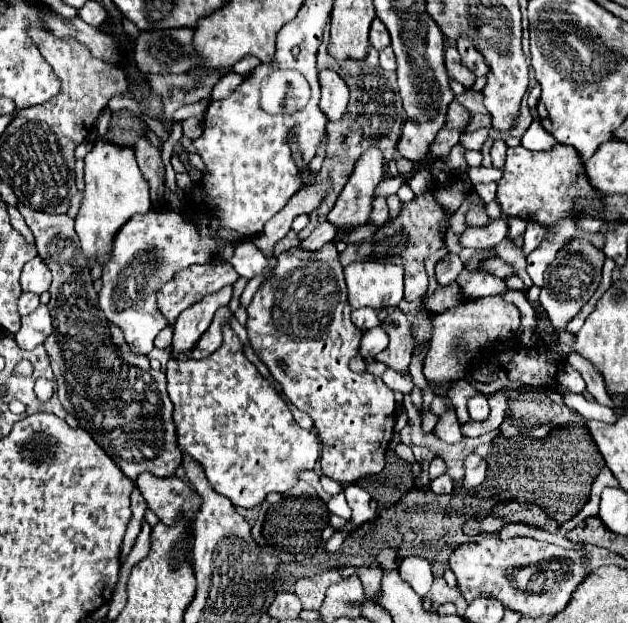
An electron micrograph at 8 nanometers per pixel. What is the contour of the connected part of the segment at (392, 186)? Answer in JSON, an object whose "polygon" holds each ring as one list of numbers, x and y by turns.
{"polygon":[[397,176,397,178,385,178,385,180,377,186,377,190,375,190,375,198,377,198,377,196,389,196,389,194,395,194,403,182,405,182,405,180,399,178,399,176]]}

